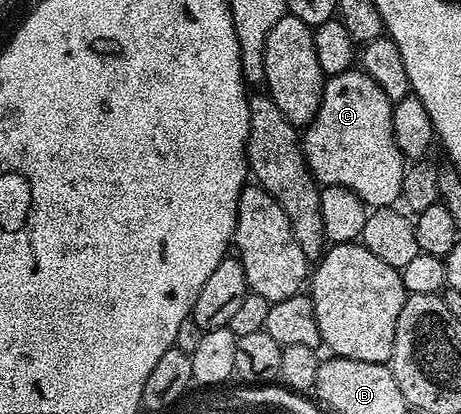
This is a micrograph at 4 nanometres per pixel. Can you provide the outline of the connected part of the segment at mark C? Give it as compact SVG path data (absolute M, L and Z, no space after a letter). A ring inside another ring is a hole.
M361 67L329 77L322 86L318 113L300 136L306 167L315 181L322 186L344 186L371 209L397 205L408 164L394 142L393 112L388 94Z

